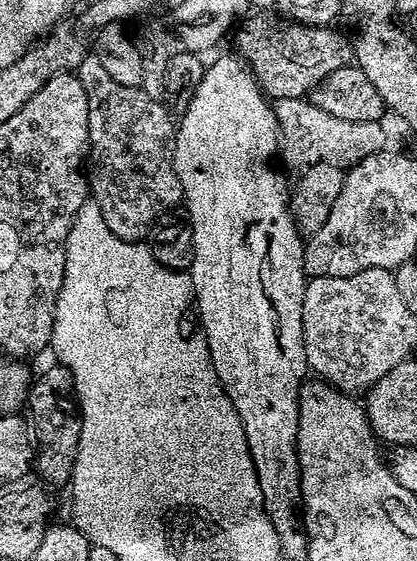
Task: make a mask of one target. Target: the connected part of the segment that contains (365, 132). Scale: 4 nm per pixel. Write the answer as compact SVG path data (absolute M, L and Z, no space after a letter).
M287 98L278 100L273 104L273 113L277 119L277 134L279 137L279 160L289 168L304 170L315 166L319 162L327 162L331 166L339 166L348 170L354 164L358 164L363 158L382 151L386 147L385 132L378 122L346 122L344 118L335 118L335 114L327 114L327 110L319 110L319 106L313 104L312 99Z

